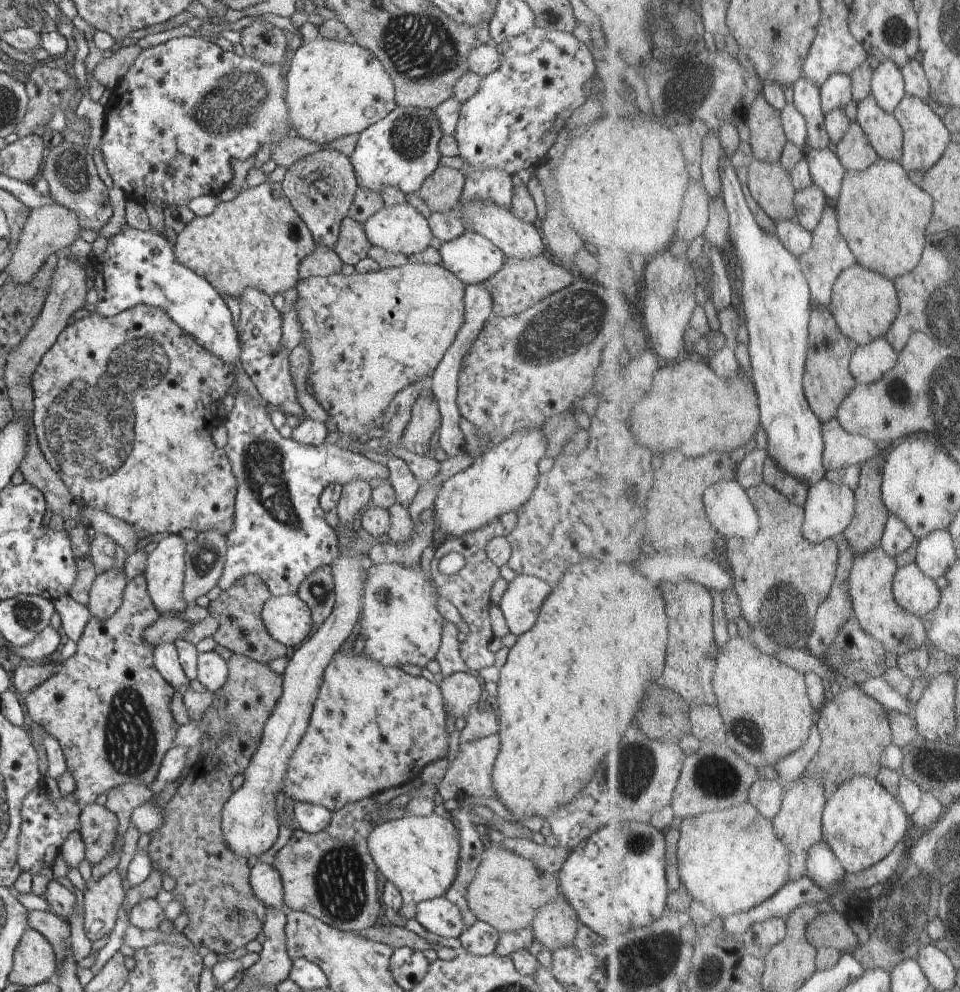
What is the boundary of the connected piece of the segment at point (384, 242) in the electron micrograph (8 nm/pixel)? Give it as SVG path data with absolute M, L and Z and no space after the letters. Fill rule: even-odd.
M406 203L385 205L363 228L372 246L406 256L423 252L433 236L423 215Z

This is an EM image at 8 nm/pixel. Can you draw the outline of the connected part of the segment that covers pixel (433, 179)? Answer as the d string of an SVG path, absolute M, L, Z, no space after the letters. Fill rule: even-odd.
M440 166L426 178L417 195L428 204L432 212L451 213L461 199L465 178L458 170Z

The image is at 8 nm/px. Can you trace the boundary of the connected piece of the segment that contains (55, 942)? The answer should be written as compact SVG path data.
M47 911L27 912L29 929L40 932L52 946L57 961L57 972L71 948L71 929L68 923L53 913Z

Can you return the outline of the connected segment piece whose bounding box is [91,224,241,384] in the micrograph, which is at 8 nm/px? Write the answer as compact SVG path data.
M127 224L127 227L123 228L120 233L109 238L108 247L98 259L100 262L98 268L102 270L104 286L100 287L100 274L96 276L96 280L92 280L91 285L98 293L92 299L101 316L112 317L139 305L163 309L181 330L195 339L199 346L224 362L224 365L234 374L234 383L236 384L236 364L241 356L241 349L239 334L234 328L234 318L222 296L202 276L177 262L173 245L164 238L162 233L157 232L154 228L146 231L137 230Z

